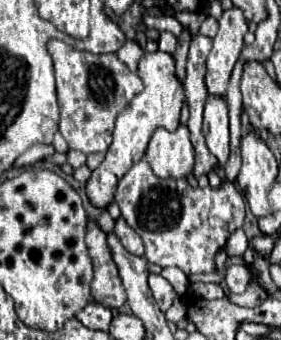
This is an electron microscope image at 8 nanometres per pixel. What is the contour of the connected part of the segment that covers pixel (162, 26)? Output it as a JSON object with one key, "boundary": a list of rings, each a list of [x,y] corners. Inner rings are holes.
{"boundary":[[[145,16],[143,24],[147,28],[155,28],[155,30],[171,30],[175,36],[179,36],[183,32],[183,26],[173,18],[173,16]]]}

